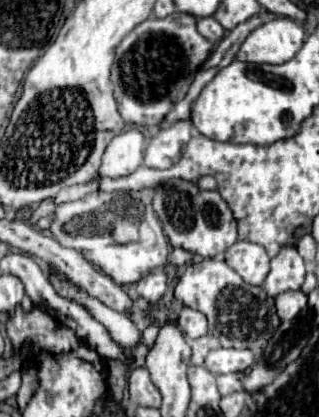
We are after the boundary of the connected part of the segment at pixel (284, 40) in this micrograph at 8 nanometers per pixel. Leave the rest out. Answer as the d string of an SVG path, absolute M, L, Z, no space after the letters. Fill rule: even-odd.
M277 18L247 36L237 52L237 60L251 64L283 64L299 52L303 42L303 26L291 18Z

